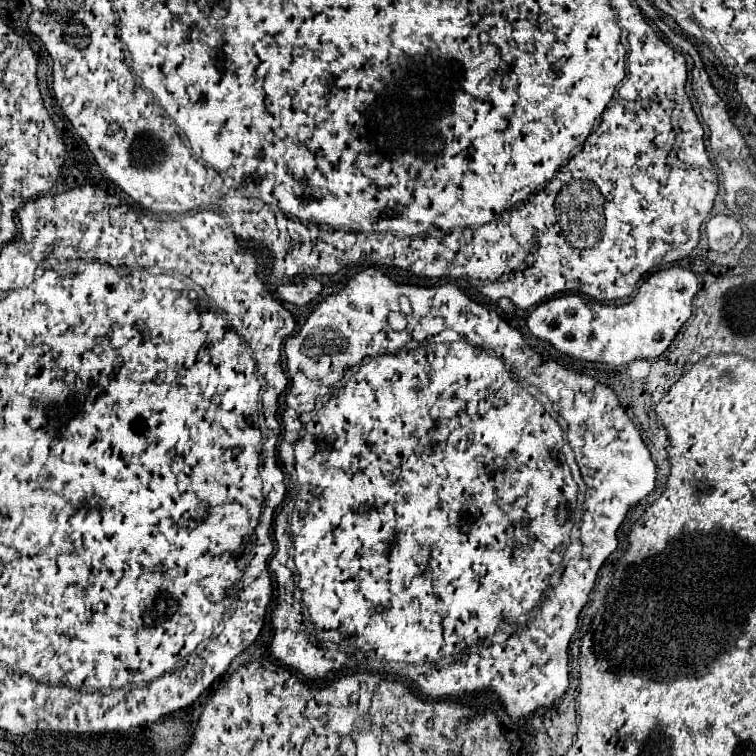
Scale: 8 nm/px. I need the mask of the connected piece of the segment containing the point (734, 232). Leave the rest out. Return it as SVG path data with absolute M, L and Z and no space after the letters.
M716 214L706 222L706 236L714 252L728 252L740 240L742 228L738 220L724 214Z

